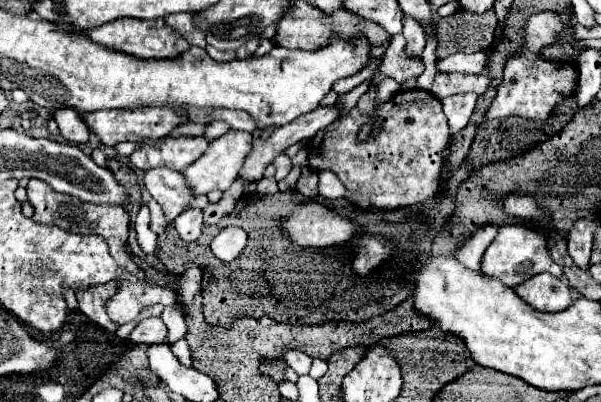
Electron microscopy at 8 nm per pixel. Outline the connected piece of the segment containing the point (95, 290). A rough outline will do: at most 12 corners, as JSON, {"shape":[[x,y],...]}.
{"shape":[[119,281],[75,289],[79,309],[103,329],[115,333],[105,303]]}

